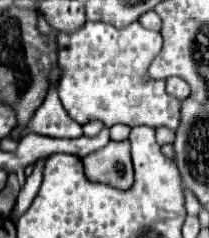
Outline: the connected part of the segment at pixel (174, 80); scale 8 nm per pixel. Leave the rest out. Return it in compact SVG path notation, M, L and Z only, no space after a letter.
M172 76L172 78L166 78L166 92L178 100L184 100L190 94L190 86L182 78Z

